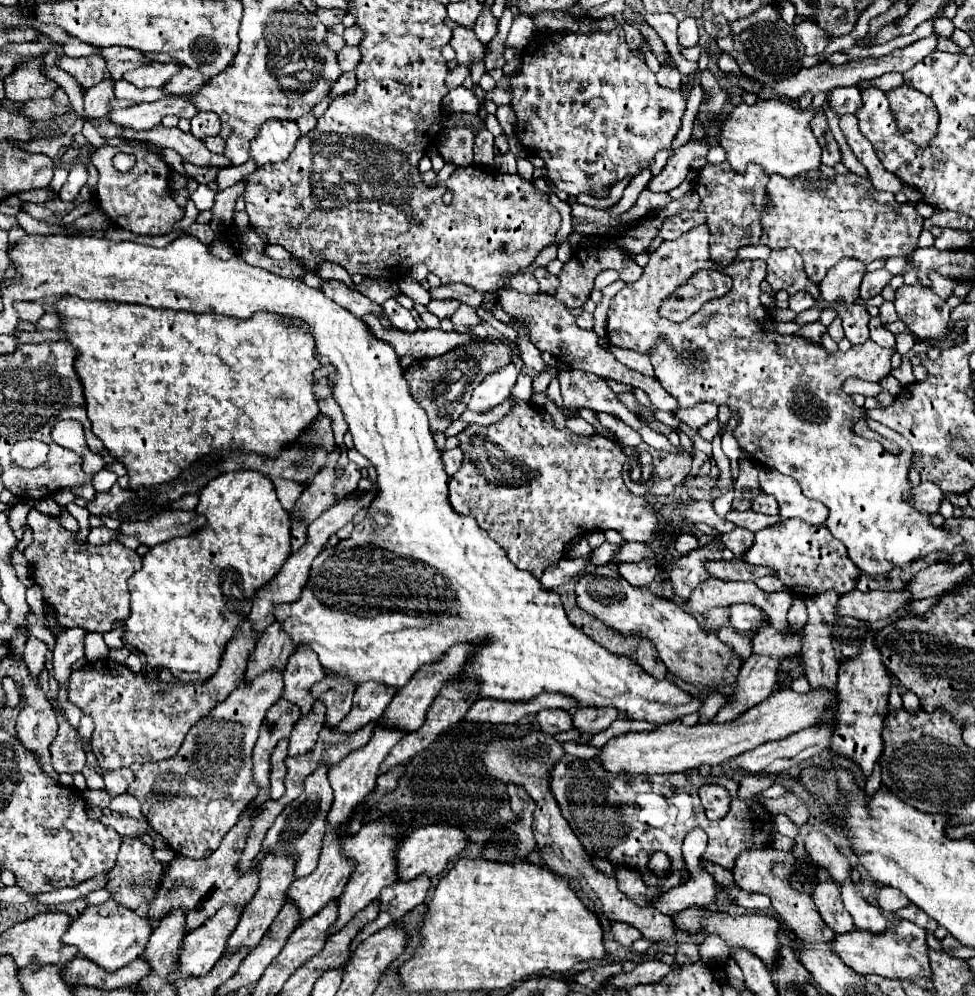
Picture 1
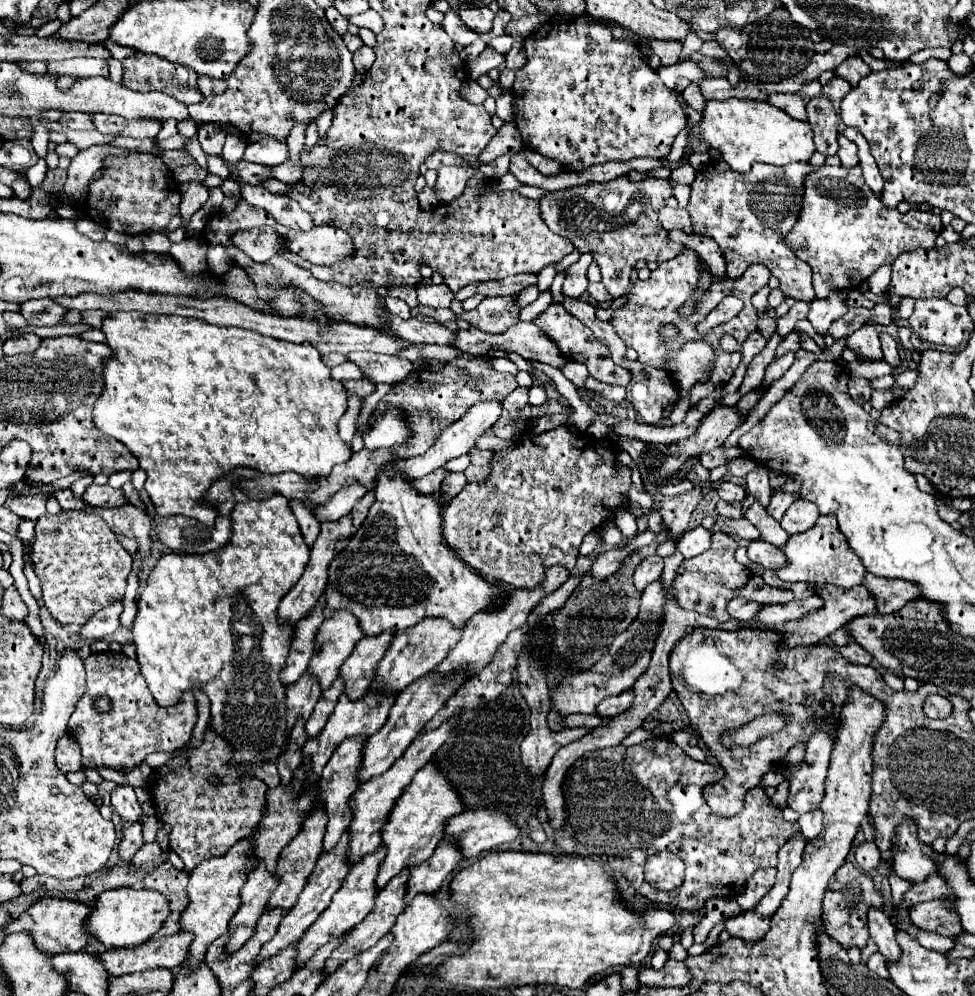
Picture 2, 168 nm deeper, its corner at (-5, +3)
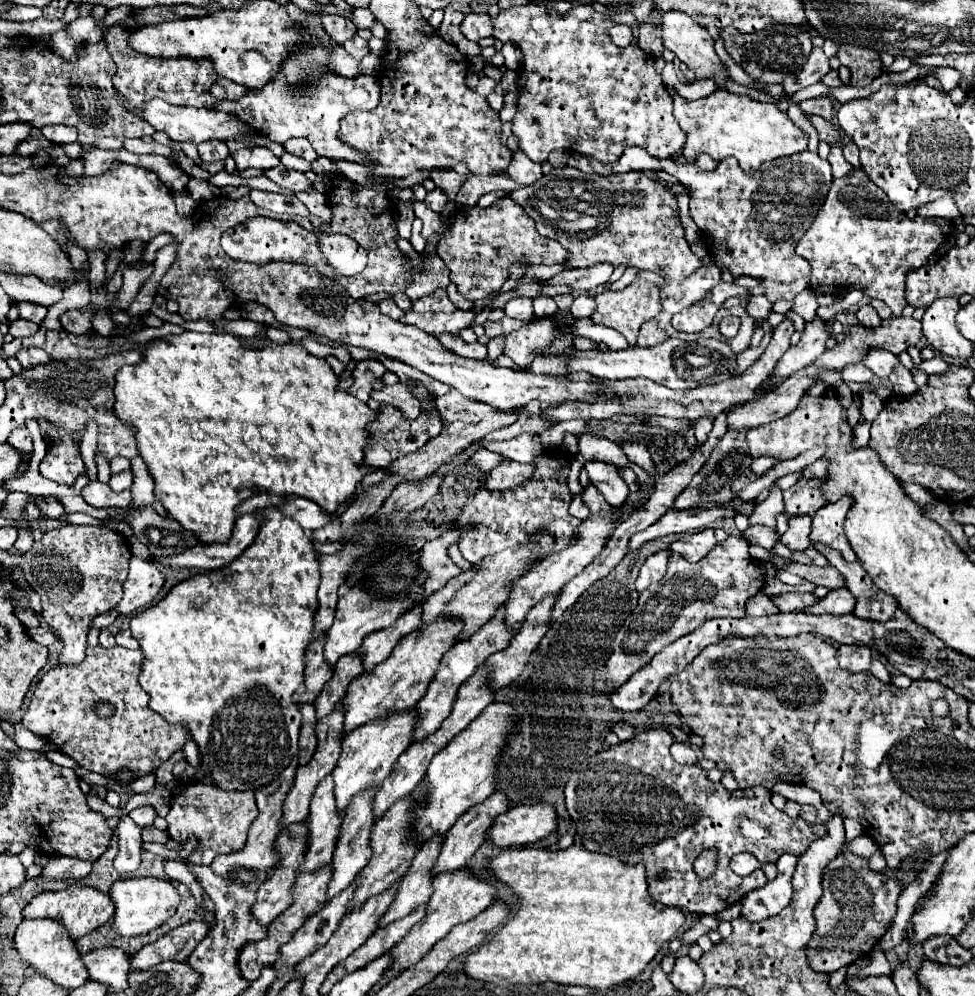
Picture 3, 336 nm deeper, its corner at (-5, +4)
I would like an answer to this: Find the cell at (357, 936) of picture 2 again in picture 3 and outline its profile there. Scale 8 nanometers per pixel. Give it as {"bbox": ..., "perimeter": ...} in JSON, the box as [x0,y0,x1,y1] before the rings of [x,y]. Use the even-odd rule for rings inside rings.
{"bbox":[380,839,442,925],"perimeter":[[[434,839],[434,843],[422,845],[422,849],[418,851],[418,855],[410,865],[410,871],[400,879],[396,899],[386,911],[386,915],[380,919],[380,925],[402,919],[408,913],[412,913],[418,905],[428,903],[434,891],[432,889],[434,875],[430,875],[430,871],[434,869],[434,859],[438,859],[438,847],[442,847],[442,839]]]}

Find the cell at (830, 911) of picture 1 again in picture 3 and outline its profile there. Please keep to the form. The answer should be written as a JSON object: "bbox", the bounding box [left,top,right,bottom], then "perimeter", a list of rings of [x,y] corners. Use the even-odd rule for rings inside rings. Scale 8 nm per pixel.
{"bbox":[806,851,900,973],"perimeter":[[[850,851],[832,859],[822,871],[822,897],[814,907],[816,929],[810,943],[806,943],[810,967],[818,973],[834,973],[868,955],[892,925],[900,893],[900,881],[872,871],[868,859]]]}

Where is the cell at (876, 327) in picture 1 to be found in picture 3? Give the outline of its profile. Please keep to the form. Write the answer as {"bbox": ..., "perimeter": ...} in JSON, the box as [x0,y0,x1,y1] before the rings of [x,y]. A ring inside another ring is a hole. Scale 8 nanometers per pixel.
{"bbox":[888,363,918,397],"perimeter":[[[902,363],[896,365],[896,369],[892,371],[892,375],[888,379],[892,383],[892,391],[898,395],[908,397],[908,395],[916,395],[916,391],[918,391],[918,387],[912,379],[912,373],[906,367],[902,367]]]}

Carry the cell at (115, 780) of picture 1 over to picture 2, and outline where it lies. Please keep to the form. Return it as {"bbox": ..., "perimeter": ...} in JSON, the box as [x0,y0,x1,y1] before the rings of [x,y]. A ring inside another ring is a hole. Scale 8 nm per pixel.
{"bbox":[112,784,142,820],"perimeter":[[[118,784],[112,790],[112,806],[116,808],[116,812],[124,818],[124,820],[138,820],[138,816],[142,814],[142,808],[136,800],[134,788],[128,784]]]}

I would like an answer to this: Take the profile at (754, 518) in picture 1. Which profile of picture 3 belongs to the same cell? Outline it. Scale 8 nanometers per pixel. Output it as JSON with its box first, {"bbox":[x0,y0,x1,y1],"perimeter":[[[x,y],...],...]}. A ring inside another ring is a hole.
{"bbox":[628,507,736,551],"perimeter":[[[718,507],[702,509],[702,511],[698,511],[698,509],[686,509],[686,511],[670,509],[660,521],[656,521],[648,529],[636,533],[630,539],[628,551],[634,551],[634,549],[642,547],[642,543],[646,543],[650,539],[658,539],[658,537],[670,535],[670,533],[694,533],[694,531],[700,531],[700,529],[716,523],[718,519],[734,517],[734,515],[736,513],[732,509],[718,509]]]}

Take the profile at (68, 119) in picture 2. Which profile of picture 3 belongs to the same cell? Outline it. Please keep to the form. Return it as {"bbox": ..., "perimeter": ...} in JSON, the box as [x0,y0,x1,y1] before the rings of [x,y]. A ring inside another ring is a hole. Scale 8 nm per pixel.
{"bbox":[40,125,78,145],"perimeter":[[[52,125],[52,127],[42,127],[40,133],[56,143],[56,145],[66,145],[66,143],[72,143],[78,139],[78,131],[74,127],[66,127],[66,125]]]}

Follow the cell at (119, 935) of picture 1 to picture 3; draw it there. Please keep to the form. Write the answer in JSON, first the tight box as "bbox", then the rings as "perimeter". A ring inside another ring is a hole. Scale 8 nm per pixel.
{"bbox":[110,877,180,937],"perimeter":[[[130,877],[116,881],[110,891],[112,899],[116,901],[116,913],[114,913],[114,931],[126,937],[134,935],[146,935],[152,929],[160,927],[168,917],[176,913],[176,907],[180,905],[180,895],[176,887],[164,879],[164,877]]]}

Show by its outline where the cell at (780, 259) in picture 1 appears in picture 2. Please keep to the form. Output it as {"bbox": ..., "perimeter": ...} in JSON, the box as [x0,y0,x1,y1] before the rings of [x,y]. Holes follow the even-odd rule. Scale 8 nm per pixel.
{"bbox":[688,160,814,302],"perimeter":[[[712,160],[696,174],[688,204],[692,226],[694,232],[706,234],[716,240],[718,248],[724,254],[726,274],[730,278],[742,276],[746,266],[760,262],[768,266],[770,272],[780,280],[780,290],[786,296],[804,302],[814,300],[810,266],[798,260],[798,256],[788,246],[784,246],[784,234],[794,226],[800,210],[804,176],[812,170],[814,166],[810,164],[754,164],[750,172],[740,174],[734,172],[724,160]]]}

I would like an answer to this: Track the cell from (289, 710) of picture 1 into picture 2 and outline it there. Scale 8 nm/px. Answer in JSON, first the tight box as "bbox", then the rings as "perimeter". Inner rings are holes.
{"bbox":[286,672,320,722],"perimeter":[[[308,672],[300,676],[298,682],[290,684],[286,688],[286,714],[288,720],[294,722],[296,718],[308,718],[314,710],[314,704],[320,698],[320,686],[316,678],[312,678]]]}

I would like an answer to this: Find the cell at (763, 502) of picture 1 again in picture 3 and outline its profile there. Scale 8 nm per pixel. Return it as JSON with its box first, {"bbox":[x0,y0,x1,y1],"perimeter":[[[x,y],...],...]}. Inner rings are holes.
{"bbox":[784,477,826,517],"perimeter":[[[820,477],[800,479],[794,487],[784,491],[784,509],[788,517],[794,515],[814,515],[820,507],[826,505],[826,497],[822,495],[822,483]]]}

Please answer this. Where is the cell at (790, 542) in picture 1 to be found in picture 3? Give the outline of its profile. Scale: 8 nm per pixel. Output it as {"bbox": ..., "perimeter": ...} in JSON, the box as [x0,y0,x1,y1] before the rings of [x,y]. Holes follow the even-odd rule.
{"bbox":[810,497,856,561],"perimeter":[[[850,497],[838,499],[834,503],[824,505],[822,509],[816,511],[814,521],[812,521],[812,533],[810,533],[810,541],[812,543],[824,543],[828,547],[834,547],[836,551],[842,553],[842,557],[846,561],[856,561],[856,553],[852,551],[846,535],[844,535],[844,519],[848,509],[852,507]]]}

